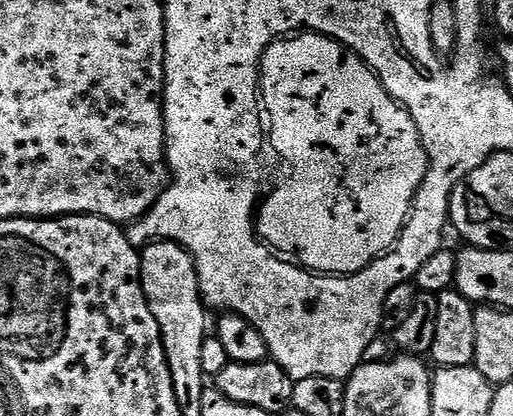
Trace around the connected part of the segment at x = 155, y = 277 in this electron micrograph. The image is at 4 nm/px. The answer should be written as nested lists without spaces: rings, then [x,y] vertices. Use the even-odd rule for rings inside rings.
[[[153,240],[146,246],[149,247],[140,251],[141,283],[147,304],[151,308],[151,316],[155,316],[155,324],[159,324],[175,396],[182,400],[196,399],[199,394],[197,378],[199,379],[199,367],[203,360],[203,344],[207,337],[207,307],[201,296],[197,269],[192,256],[178,242]]]

